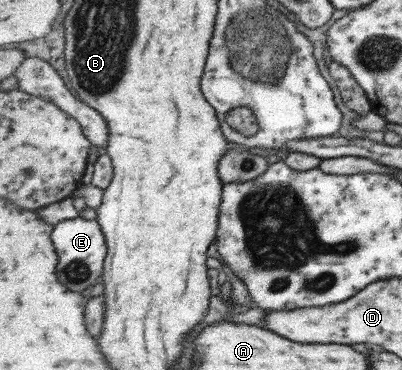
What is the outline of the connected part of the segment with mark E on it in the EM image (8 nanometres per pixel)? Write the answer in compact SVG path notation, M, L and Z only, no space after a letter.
M83 216L66 219L55 225L52 240L59 257L60 281L78 293L95 286L102 278L103 262L108 257L108 242L101 226Z

